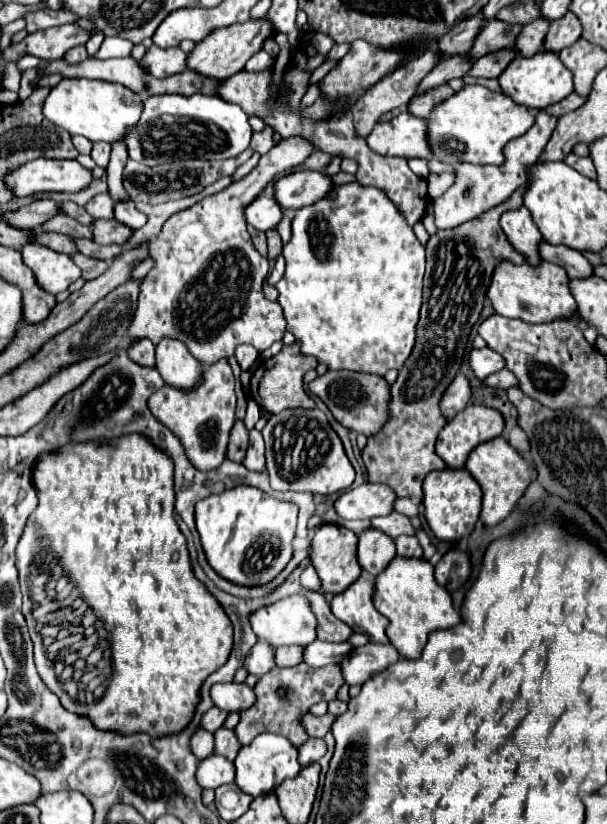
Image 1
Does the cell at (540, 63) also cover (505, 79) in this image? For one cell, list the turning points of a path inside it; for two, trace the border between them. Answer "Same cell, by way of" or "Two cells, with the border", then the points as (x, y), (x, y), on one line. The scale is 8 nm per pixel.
Same cell, by way of (534, 77), (507, 77)

